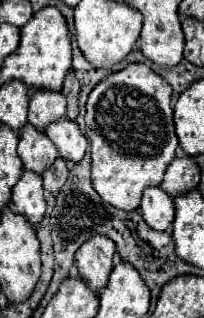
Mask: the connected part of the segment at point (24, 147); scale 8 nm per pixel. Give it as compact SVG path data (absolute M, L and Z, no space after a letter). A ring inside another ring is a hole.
M24 128L24 132L20 132L20 144L18 144L18 156L24 164L26 170L36 172L36 174L44 174L44 170L48 170L54 160L58 158L56 146L52 144L52 140L48 140L48 136L44 132L34 132L34 128Z

